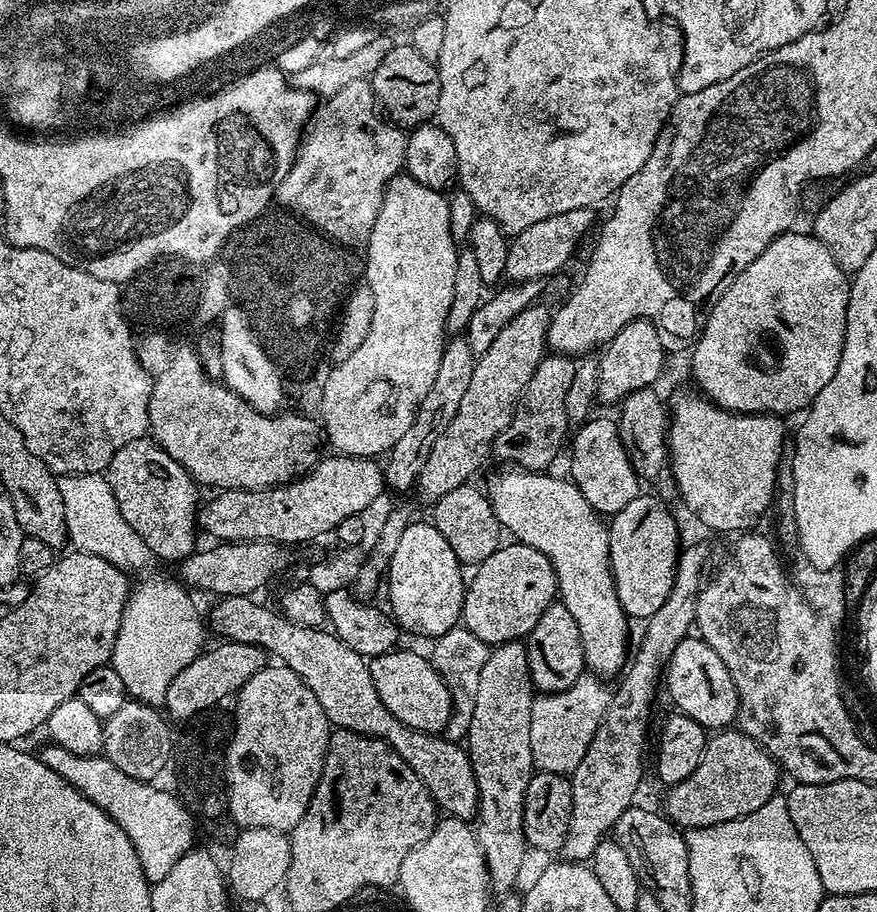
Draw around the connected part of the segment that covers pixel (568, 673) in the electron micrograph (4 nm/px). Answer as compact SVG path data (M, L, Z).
M559 602L546 606L542 618L538 618L534 630L526 637L528 649L528 665L532 675L532 686L537 693L561 692L578 678L585 675L584 651L582 650L582 634L578 634L578 622L574 622L570 610Z

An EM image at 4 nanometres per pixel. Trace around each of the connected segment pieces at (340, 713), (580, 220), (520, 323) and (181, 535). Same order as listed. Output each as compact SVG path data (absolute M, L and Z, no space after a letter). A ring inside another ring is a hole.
M252 596L217 599L212 608L211 631L213 628L225 641L256 644L269 657L277 656L283 667L294 670L294 674L310 686L333 729L345 728L386 741L407 762L410 770L422 778L441 813L458 820L475 821L480 810L478 782L467 751L457 741L449 740L444 734L414 730L414 726L406 726L406 722L394 718L394 714L386 710L382 698L378 698L367 659L350 650L350 646L339 640L335 632L323 627L300 625L279 611L271 612L266 605L255 604L254 601Z
M590 208L566 210L566 214L554 214L554 218L542 218L542 222L534 222L534 226L515 233L508 245L505 277L512 282L523 282L541 281L544 276L554 275L571 258L580 244L580 239L591 230L596 214Z
M544 302L531 304L518 314L518 318L502 326L494 342L490 342L490 350L476 358L474 374L458 412L450 418L450 426L442 430L438 442L434 442L430 458L426 458L426 466L422 466L418 481L422 499L435 502L442 494L450 494L450 490L469 483L472 475L483 466L484 459L493 451L498 434L502 434L511 422L534 370L538 370L538 362L546 355L550 321L552 312Z
M135 440L114 454L106 469L106 487L114 494L122 518L130 522L130 530L146 542L153 557L159 560L179 562L197 551L198 533L198 485L183 468L155 440Z

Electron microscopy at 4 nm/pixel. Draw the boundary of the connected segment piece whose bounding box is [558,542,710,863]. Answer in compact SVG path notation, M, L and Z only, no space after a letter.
M696 542L681 551L677 557L675 582L661 609L645 621L640 646L633 651L618 690L611 695L603 719L592 736L582 762L571 773L572 810L566 841L560 847L559 857L572 863L591 861L594 850L615 823L618 824L625 810L631 807L642 780L642 758L646 748L648 724L665 664L672 655L682 634L689 633L696 620L697 594L704 584L702 574L710 556L704 542Z

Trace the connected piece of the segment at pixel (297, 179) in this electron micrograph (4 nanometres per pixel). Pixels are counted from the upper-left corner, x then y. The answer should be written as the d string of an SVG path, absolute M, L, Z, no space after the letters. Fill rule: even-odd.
M350 82L319 105L303 133L292 169L276 188L275 203L301 220L312 216L320 228L340 236L343 246L363 245L384 188L404 168L405 139L405 133L382 115L371 83Z

